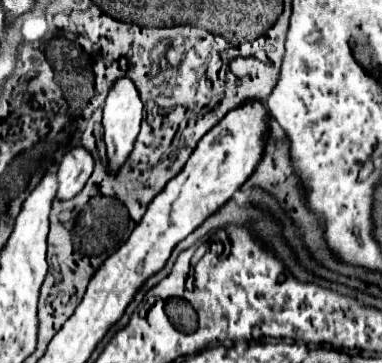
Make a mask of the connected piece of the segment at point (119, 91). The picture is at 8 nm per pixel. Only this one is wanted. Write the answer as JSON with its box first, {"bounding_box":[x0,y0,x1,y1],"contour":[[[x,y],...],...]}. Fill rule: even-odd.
{"bounding_box":[103,78,143,170],"contour":[[[117,78],[107,94],[103,108],[105,144],[109,168],[117,170],[133,150],[143,116],[143,102],[131,78]]]}

